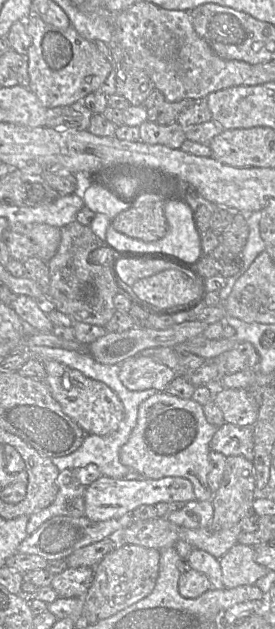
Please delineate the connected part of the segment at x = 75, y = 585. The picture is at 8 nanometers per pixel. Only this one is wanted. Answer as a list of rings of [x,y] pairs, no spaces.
[[[67,568],[54,576],[51,587],[60,598],[73,598],[86,595],[92,585],[94,568]]]

